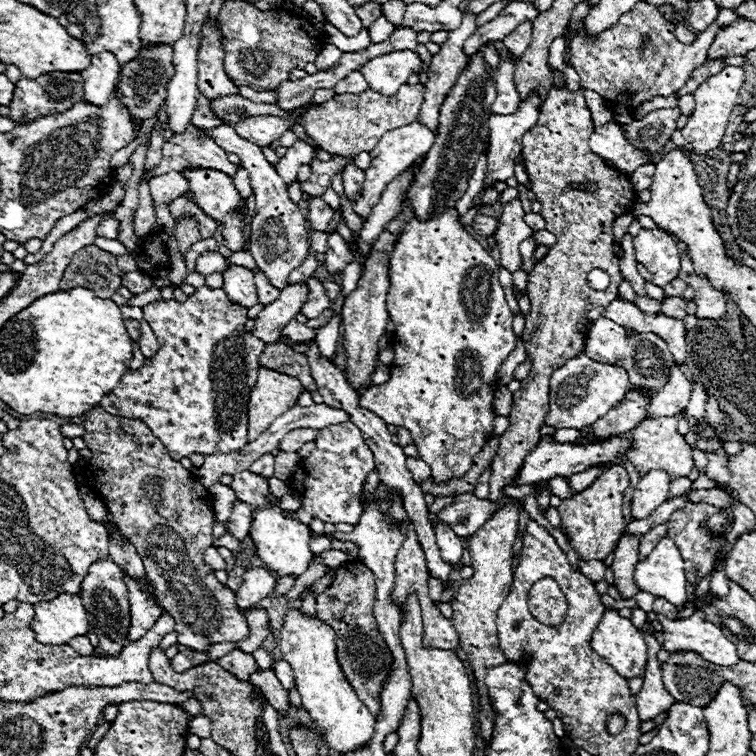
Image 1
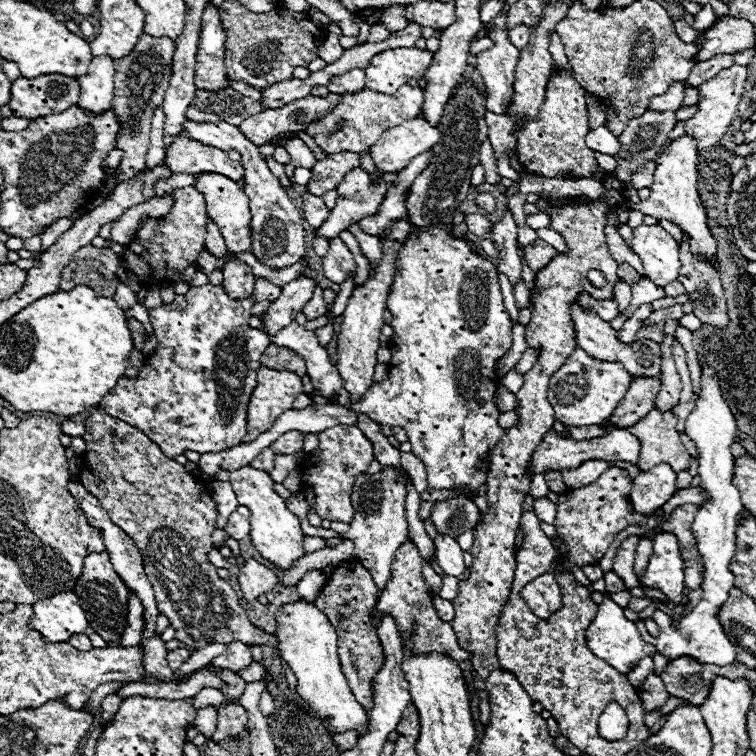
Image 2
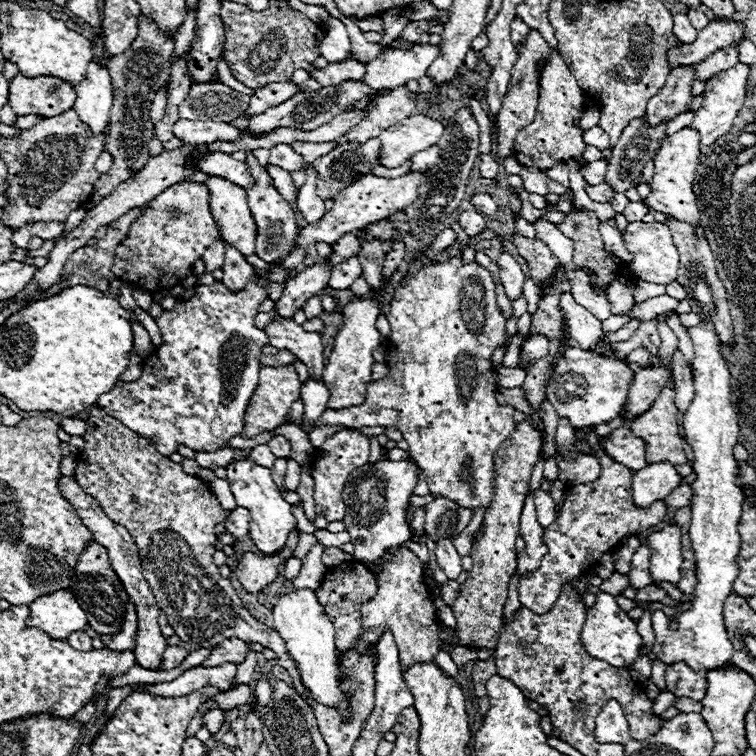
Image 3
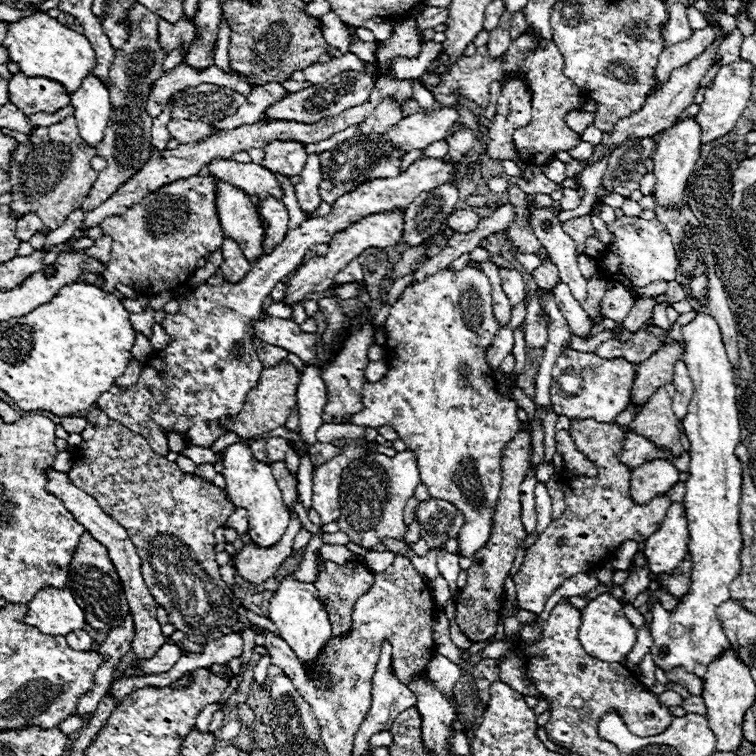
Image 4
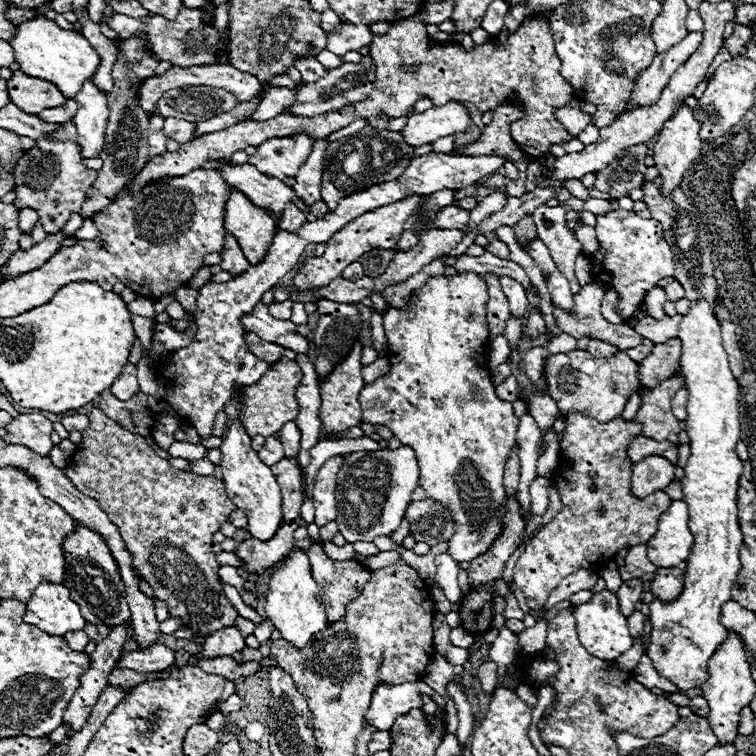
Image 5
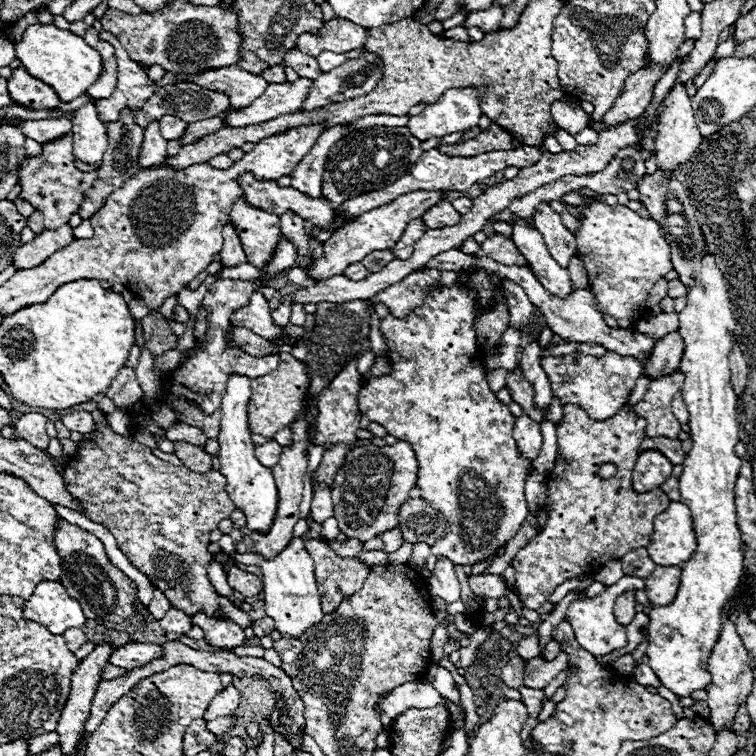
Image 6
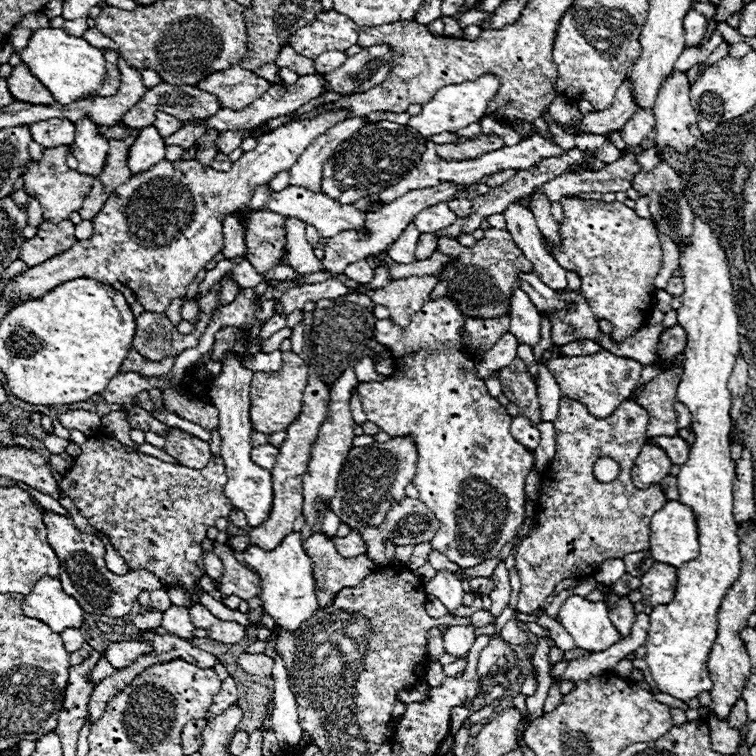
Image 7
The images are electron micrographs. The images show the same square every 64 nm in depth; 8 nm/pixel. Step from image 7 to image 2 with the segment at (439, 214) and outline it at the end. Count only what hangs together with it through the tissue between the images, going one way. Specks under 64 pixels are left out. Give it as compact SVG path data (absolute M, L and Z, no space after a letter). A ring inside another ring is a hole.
M464 214L464 222L468 226L468 232L472 232L478 238L492 230L492 222L482 214Z

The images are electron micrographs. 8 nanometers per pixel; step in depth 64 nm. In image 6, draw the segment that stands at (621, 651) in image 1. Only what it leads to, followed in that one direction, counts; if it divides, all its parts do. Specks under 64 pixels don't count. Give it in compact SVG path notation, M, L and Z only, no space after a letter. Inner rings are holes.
M622 576L616 584L612 586L606 586L606 590L596 596L596 598L586 598L586 600L572 600L572 604L568 606L566 610L566 620L570 622L574 634L576 634L576 640L578 644L588 650L592 656L604 656L604 654L610 654L612 650L618 650L622 646L626 646L626 628L620 626L616 620L614 620L614 614L612 614L612 608L614 608L614 602L616 598L624 592L624 590L642 590L644 588L644 580L642 578L634 578L634 576Z

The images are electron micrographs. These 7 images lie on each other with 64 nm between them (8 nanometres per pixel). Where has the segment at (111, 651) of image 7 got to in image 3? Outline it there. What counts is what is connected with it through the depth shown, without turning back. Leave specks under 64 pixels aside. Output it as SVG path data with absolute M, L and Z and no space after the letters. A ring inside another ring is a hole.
M166 646L164 654L162 654L160 670L172 670L172 668L176 668L186 656L188 656L188 652L184 648L180 648L180 646Z

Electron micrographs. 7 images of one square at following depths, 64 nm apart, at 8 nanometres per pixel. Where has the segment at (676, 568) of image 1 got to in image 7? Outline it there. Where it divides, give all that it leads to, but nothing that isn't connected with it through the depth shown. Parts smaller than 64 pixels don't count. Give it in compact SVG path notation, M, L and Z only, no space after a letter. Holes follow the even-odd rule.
M668 500L662 506L662 510L652 516L652 522L650 522L650 554L656 562L670 564L670 566L680 566L684 562L698 558L698 554L700 554L698 524L696 524L696 516L694 516L690 506L686 506L678 500Z

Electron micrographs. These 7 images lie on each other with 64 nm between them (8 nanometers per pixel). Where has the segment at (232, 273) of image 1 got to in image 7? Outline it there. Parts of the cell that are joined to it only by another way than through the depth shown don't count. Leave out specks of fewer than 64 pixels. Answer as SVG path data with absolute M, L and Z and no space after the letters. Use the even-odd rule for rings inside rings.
M232 212L232 214L228 214L228 218L224 218L222 234L224 234L224 246L222 246L224 258L244 256L244 252L246 252L246 242L244 242L246 224L244 224L244 220L240 220L238 212Z

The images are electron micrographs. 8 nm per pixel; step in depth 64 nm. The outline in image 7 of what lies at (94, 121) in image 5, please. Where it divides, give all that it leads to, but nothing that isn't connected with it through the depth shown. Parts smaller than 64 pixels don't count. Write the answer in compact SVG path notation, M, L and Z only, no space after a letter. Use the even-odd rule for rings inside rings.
M88 118L76 122L76 142L72 148L74 158L78 160L78 172L88 176L100 176L108 156L108 142L96 134L96 124Z

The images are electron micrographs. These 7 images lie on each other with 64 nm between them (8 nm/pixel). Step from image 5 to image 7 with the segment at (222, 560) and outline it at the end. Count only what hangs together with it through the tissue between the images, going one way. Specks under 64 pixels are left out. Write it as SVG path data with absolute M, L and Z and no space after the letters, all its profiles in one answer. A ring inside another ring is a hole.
M300 532L284 536L280 546L274 550L264 550L260 546L248 546L244 552L244 562L254 568L254 572L262 580L262 608L266 614L270 614L278 626L296 630L300 622L308 620L312 612L318 608L316 590L314 590L314 576L312 576L312 560L302 548Z

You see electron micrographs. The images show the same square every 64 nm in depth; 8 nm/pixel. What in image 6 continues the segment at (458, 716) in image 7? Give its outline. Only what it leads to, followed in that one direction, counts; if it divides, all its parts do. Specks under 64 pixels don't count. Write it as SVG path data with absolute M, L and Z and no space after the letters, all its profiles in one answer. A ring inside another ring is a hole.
M422 681L402 684L402 686L394 688L382 700L382 704L380 704L380 708L382 708L382 722L388 728L392 724L392 720L396 716L400 716L404 710L408 710L408 708L432 708L436 704L444 704L448 708L452 715L451 720L453 721L450 733L453 733L456 730L457 722L462 717L460 708L440 696L430 684Z

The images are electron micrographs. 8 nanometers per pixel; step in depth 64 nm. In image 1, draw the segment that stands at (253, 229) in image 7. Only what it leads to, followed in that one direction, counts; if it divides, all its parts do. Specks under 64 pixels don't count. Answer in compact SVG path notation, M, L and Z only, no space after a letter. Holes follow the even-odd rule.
M196 168L196 170L184 170L182 172L188 182L190 182L190 192L194 192L194 200L196 204L216 222L220 222L222 226L222 236L224 236L224 242L226 246L232 250L232 252L240 252L244 248L244 220L246 220L246 214L244 214L244 206L246 206L246 200L238 194L236 186L234 186L234 180L228 178L228 174L224 172L218 172L218 170L204 170L204 168Z

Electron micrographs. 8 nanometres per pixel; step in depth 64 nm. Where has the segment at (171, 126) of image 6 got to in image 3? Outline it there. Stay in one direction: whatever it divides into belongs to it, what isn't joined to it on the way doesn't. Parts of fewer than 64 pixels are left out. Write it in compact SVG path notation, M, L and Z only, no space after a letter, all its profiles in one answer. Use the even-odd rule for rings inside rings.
M178 120L172 126L174 138L182 140L184 144L212 144L214 140L236 140L238 128L226 122L192 122L192 120Z

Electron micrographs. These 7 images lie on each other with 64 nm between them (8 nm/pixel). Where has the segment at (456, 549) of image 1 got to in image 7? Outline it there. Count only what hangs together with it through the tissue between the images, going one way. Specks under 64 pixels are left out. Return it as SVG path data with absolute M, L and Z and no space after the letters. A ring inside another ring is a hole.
M440 570L428 584L426 584L426 592L436 596L446 608L448 614L452 616L471 616L474 612L483 609L483 602L480 597L475 597L472 606L465 606L462 602L464 598L464 588L462 582L456 580L448 570Z

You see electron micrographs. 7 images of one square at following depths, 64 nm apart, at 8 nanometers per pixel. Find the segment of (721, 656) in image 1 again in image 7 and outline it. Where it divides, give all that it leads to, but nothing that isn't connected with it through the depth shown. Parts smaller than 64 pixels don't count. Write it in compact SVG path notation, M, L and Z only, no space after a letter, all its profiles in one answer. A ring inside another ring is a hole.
M694 216L694 232L688 238L676 240L678 252L680 252L680 278L684 284L684 294L682 294L682 308L678 308L678 324L686 330L688 342L686 342L686 360L682 364L682 382L676 388L676 396L680 402L684 402L692 414L692 432L696 434L696 442L690 448L690 458L688 462L682 464L678 478L678 492L680 492L680 502L688 504L696 518L698 518L698 540L700 540L700 556L692 562L684 562L684 566L678 566L678 584L674 592L674 600L670 604L660 604L650 612L650 628L646 634L646 664L650 668L650 676L654 686L670 694L682 702L688 702L696 698L700 692L710 692L712 690L712 680L706 668L706 660L710 654L710 648L716 640L718 632L718 622L716 614L720 608L720 602L728 588L736 582L740 576L742 556L740 556L740 538L736 534L736 522L732 514L734 506L734 496L732 496L732 482L734 482L734 468L736 462L730 460L730 430L732 430L732 420L730 420L730 392L728 392L728 378L732 374L732 368L736 364L736 356L740 354L740 334L738 334L738 314L734 308L734 286L730 280L730 266L728 266L728 256L726 248L720 246L714 230L710 228L708 222L702 218Z

